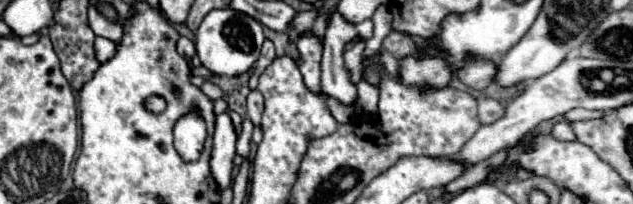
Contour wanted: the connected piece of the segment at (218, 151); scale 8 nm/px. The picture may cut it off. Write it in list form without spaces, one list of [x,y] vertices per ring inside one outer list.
[[[219,114],[215,122],[215,136],[213,136],[213,156],[211,156],[211,172],[217,180],[219,188],[231,186],[231,172],[233,172],[233,158],[235,158],[235,144],[237,132],[229,118],[229,114]]]

